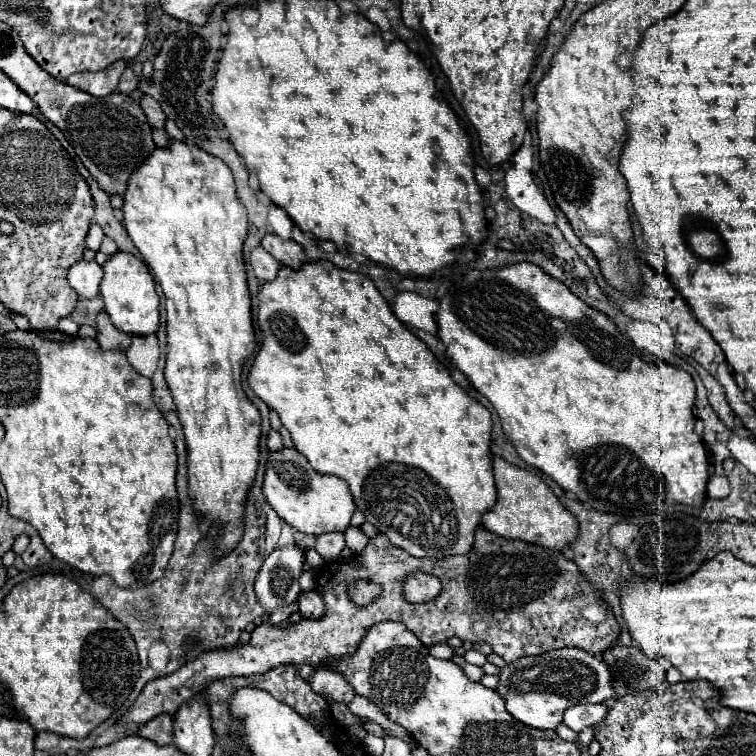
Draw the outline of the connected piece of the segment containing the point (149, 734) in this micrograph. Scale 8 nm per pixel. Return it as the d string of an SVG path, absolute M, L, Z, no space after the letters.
M169 714L155 716L147 724L143 724L137 734L155 742L157 746L167 746L167 744L171 744L171 722L173 722L173 716L169 716Z

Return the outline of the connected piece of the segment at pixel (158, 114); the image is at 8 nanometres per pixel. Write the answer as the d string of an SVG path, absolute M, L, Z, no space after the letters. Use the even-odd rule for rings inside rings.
M143 94L141 96L141 108L143 108L143 112L147 114L147 120L149 120L149 124L153 126L153 128L163 128L163 122L165 122L165 114L161 112L161 106L155 102L155 98L151 98L149 94Z

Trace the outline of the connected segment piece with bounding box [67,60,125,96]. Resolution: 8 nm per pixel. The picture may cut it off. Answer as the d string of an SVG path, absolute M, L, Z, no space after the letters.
M119 60L111 64L105 70L99 72L77 72L67 78L67 84L91 94L91 96L107 96L113 90L117 90L119 78L125 70L125 60Z

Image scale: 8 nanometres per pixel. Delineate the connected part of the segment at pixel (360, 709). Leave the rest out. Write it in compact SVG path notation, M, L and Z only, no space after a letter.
M355 696L353 702L349 704L349 710L351 710L355 716L359 716L359 718L367 718L367 720L377 722L377 724L383 726L383 728L393 728L393 722L387 720L387 716L385 716L369 698Z

